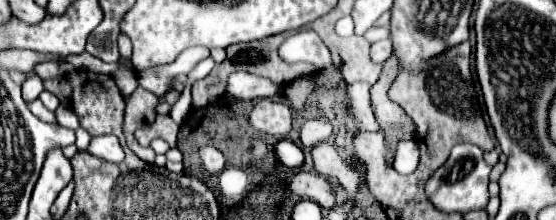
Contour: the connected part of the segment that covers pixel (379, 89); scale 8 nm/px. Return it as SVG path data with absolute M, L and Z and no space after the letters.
M395 54L383 64L381 78L377 84L371 88L371 102L373 102L373 112L377 116L377 122L381 126L381 132L385 132L387 138L387 163L392 164L395 148L401 140L413 140L415 138L415 124L413 120L407 120L405 112L401 106L393 104L387 98L387 90L393 84L395 76L399 72L399 60Z

